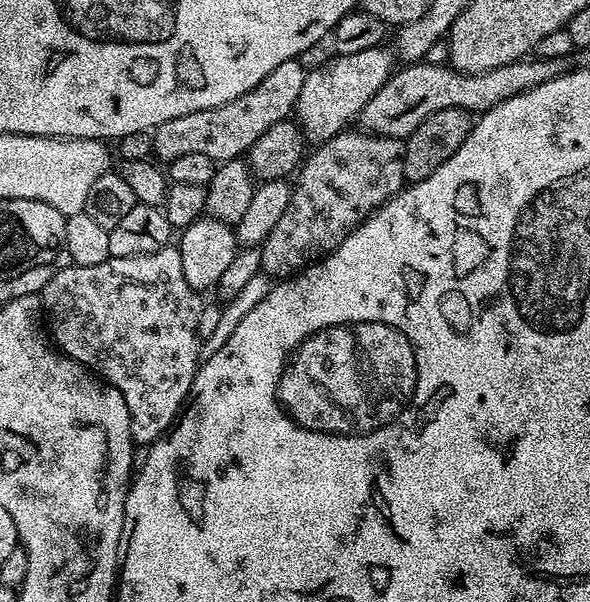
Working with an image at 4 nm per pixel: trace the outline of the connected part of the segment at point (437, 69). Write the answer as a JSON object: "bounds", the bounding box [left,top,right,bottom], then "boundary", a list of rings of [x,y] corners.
{"bounds":[357,57,569,139],"boundary":[[[566,57],[524,59],[484,73],[459,73],[447,65],[407,63],[396,68],[391,78],[379,88],[377,95],[365,103],[357,121],[363,124],[360,126],[368,133],[406,139],[410,133],[417,131],[417,127],[421,127],[421,123],[425,123],[425,119],[429,119],[429,115],[433,115],[433,111],[457,107],[466,109],[472,115],[482,115],[513,95],[521,95],[541,83],[549,83],[549,79],[557,79],[568,69],[569,61]]]}

